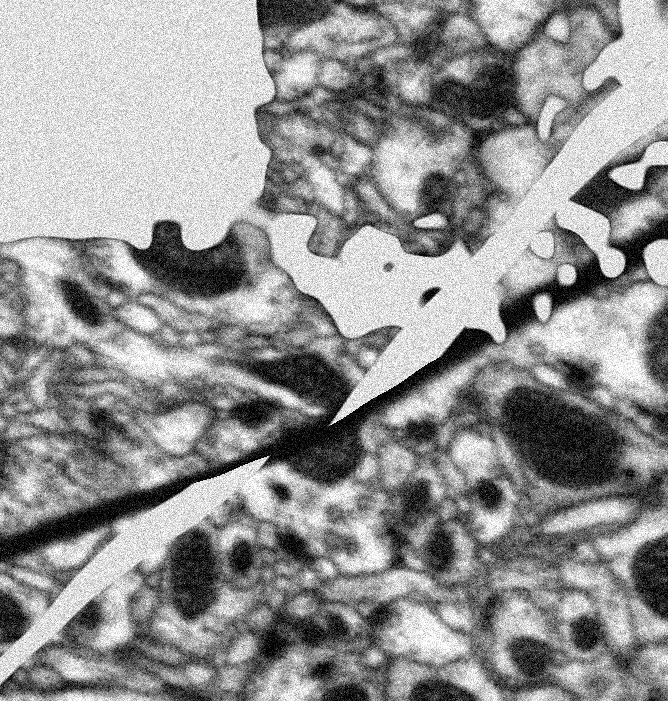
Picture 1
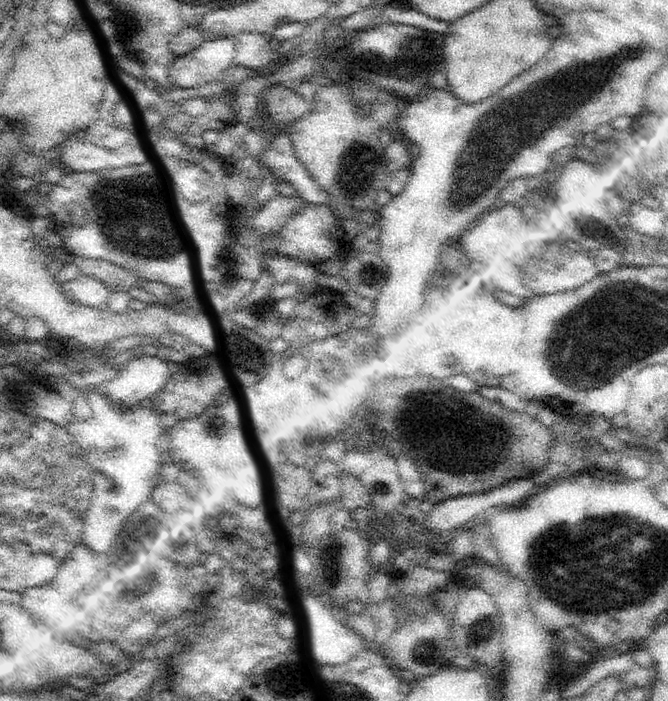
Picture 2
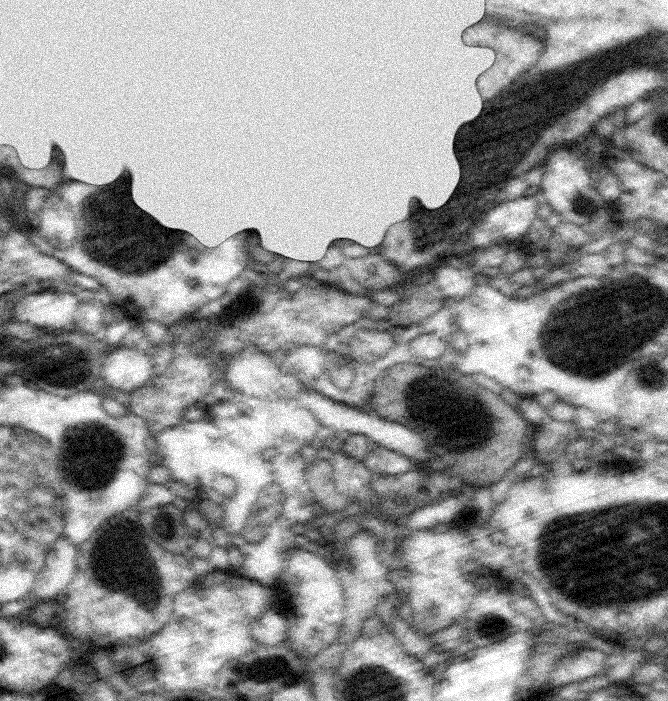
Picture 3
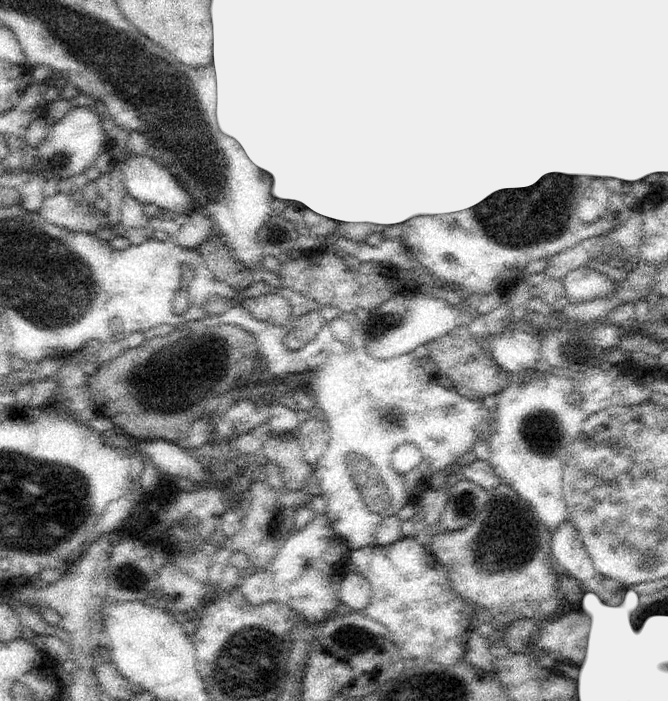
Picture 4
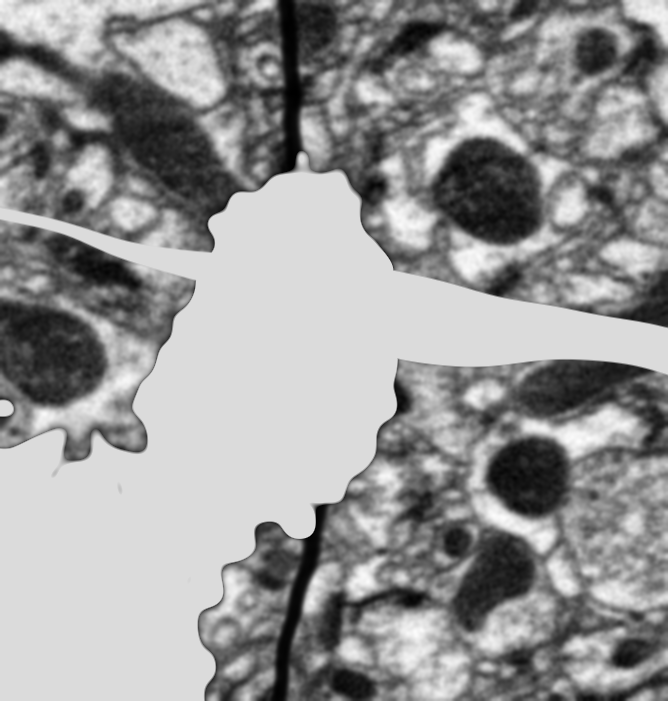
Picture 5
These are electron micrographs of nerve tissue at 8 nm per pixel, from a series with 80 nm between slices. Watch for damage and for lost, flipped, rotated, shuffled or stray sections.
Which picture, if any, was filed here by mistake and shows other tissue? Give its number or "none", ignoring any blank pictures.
none

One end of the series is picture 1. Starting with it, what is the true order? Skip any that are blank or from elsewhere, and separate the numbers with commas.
1, 2, 4, 3, 5

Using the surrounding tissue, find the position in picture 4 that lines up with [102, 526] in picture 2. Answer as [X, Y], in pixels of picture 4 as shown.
[547, 511]

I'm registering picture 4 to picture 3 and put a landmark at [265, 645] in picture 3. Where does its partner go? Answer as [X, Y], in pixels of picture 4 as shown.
[361, 611]

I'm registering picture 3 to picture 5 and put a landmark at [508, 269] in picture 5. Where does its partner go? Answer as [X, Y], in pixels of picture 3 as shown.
[121, 300]

